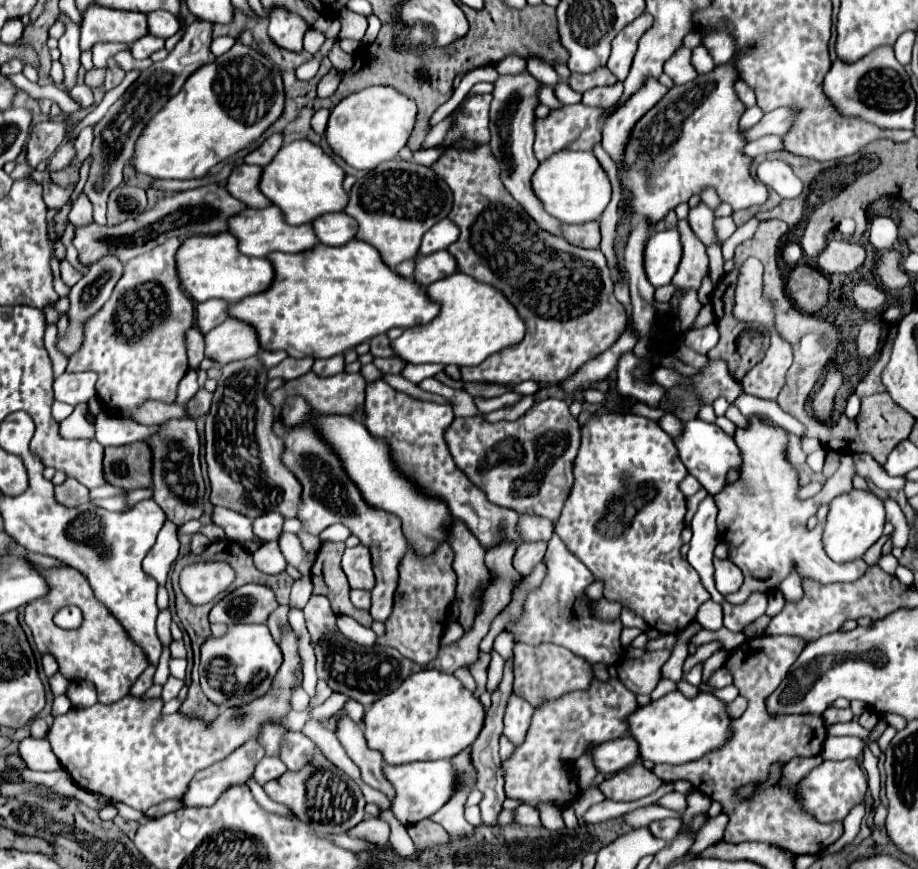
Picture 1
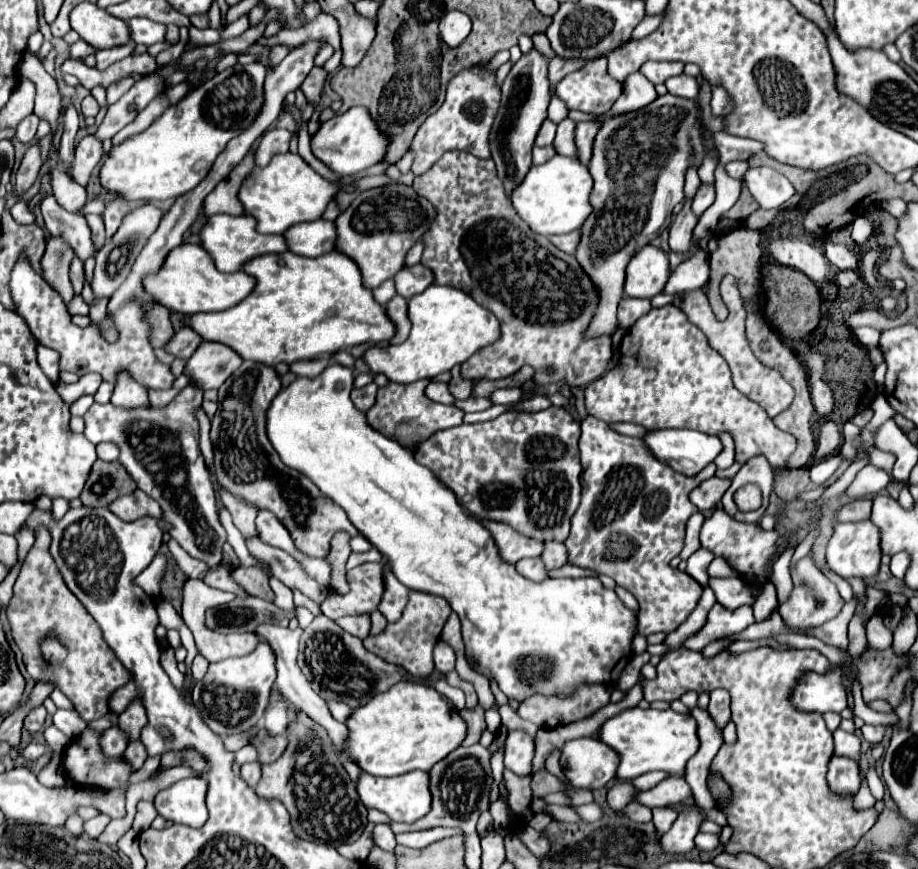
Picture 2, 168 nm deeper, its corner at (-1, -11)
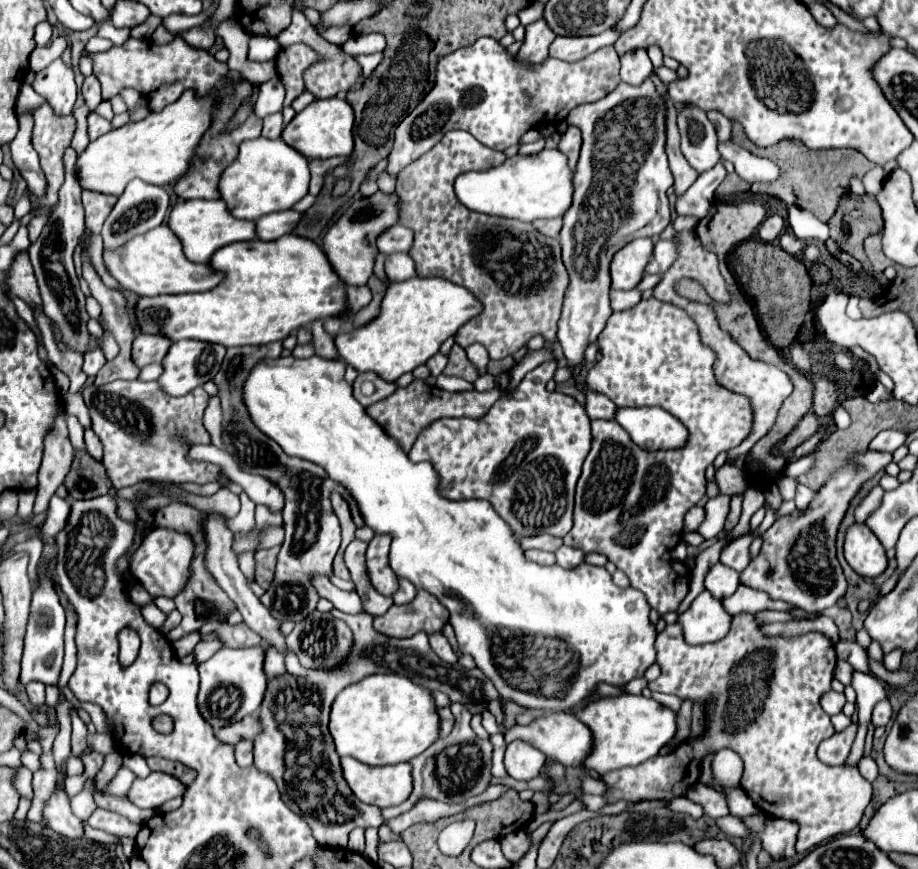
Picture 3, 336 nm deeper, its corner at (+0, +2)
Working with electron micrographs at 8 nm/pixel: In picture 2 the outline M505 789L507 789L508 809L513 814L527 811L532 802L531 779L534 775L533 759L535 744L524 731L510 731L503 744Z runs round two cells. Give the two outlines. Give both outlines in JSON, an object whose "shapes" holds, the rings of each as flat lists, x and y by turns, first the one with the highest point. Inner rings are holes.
{"shapes":[[[520,730,510,731,503,746,504,769,512,771,518,777,534,775,535,744,529,734]],[[504,769,503,777,505,778,505,789,507,789,508,796,508,809,513,814,518,814,527,811,532,802,533,792,531,790,530,777,518,777,512,771]]]}

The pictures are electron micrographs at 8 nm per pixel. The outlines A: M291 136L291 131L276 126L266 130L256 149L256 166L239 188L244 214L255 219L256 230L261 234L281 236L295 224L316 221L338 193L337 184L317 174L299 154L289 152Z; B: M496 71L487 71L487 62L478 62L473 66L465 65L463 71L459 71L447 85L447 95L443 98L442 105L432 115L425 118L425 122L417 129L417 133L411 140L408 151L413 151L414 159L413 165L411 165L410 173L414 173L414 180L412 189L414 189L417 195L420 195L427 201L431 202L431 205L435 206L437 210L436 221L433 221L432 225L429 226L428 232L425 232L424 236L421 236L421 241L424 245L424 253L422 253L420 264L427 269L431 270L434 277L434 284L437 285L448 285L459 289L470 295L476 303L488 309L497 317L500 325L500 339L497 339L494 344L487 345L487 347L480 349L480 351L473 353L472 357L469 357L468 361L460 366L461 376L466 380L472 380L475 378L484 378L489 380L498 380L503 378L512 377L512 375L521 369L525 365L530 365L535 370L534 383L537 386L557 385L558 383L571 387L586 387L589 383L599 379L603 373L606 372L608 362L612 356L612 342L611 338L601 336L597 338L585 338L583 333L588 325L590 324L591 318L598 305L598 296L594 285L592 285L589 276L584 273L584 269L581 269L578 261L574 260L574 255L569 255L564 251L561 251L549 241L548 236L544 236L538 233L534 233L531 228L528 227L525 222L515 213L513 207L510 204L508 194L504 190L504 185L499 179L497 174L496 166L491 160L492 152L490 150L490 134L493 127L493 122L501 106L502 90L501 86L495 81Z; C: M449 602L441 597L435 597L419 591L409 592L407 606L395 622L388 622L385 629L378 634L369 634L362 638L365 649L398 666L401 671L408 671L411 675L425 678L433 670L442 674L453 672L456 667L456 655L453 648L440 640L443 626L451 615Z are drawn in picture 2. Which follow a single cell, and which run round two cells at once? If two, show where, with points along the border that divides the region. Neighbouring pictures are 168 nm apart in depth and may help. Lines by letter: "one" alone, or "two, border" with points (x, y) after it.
A: two, border (288, 152), (277, 153), (267, 164), (256, 166)
B: two, border (489, 158), (480, 158), (461, 149), (449, 149), (425, 172), (414, 176)
C: two, border (440, 640), (432, 650), (432, 660), (435, 668)

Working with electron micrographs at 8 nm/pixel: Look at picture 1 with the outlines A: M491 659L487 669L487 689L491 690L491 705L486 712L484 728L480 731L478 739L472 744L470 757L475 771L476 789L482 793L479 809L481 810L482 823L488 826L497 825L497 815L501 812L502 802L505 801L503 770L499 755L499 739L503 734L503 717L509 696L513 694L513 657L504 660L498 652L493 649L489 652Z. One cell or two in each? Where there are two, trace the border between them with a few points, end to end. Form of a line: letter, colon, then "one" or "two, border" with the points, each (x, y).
A: two, border (505, 660), (498, 685), (491, 691)

